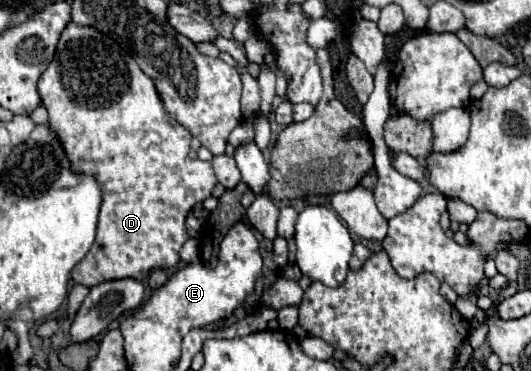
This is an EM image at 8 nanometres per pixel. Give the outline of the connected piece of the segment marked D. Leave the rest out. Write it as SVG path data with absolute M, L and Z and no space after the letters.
M69 22L61 32L55 58L39 78L39 94L49 112L49 126L67 152L71 170L93 174L103 188L97 238L89 254L73 268L73 282L91 288L117 278L145 280L157 266L173 268L179 262L181 246L189 238L185 218L195 204L213 196L217 176L211 162L187 156L191 132L167 116L153 80L115 40L91 26Z

